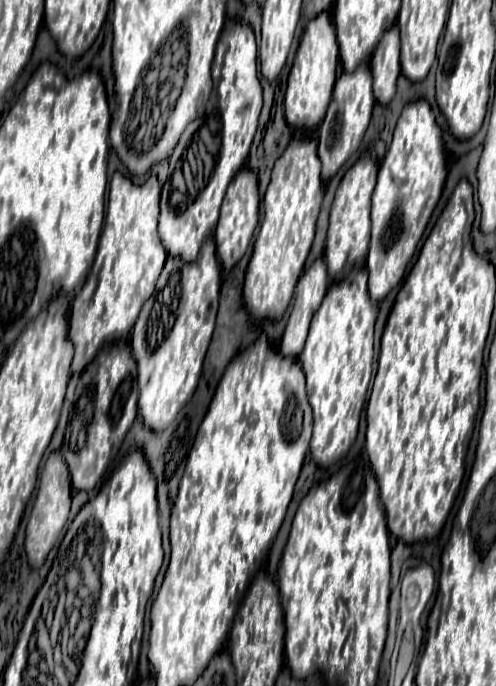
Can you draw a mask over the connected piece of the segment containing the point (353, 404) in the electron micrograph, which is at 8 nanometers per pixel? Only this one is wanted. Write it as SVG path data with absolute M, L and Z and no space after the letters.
M356 267L342 281L334 281L328 287L322 305L312 317L304 351L298 357L306 373L308 401L314 411L310 459L320 467L342 459L358 433L360 411L372 375L374 321L378 313L378 303L368 297L366 281L368 271Z

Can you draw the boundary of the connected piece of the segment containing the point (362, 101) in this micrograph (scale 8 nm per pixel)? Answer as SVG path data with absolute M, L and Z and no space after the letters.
M360 63L352 73L344 71L342 75L338 75L326 117L322 119L318 129L318 155L322 161L324 179L330 179L344 165L344 161L360 147L360 141L370 123L374 101L376 99L372 95L372 75L368 63Z

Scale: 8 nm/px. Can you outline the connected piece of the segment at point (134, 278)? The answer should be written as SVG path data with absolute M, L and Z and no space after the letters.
M114 173L108 193L108 209L100 235L94 265L86 283L76 293L70 313L70 339L74 343L72 371L80 373L96 351L118 339L126 339L136 323L142 303L152 295L156 279L166 261L166 249L158 234L160 181L150 175L140 187L134 187L122 173Z

